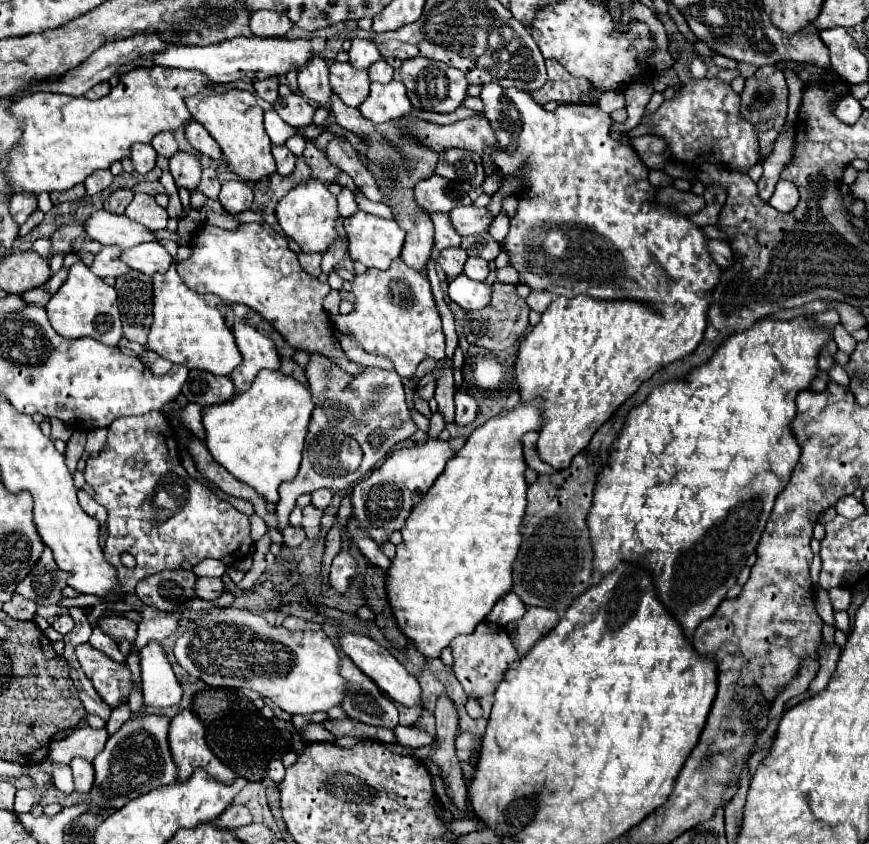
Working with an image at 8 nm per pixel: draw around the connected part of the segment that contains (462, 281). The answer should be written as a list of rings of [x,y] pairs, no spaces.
[[[459,274],[449,282],[449,298],[463,310],[481,310],[491,300],[491,284],[485,280],[473,280],[467,274]]]

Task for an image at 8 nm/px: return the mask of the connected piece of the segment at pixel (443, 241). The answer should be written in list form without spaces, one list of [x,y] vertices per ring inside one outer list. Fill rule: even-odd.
[[[439,212],[439,214],[429,214],[433,224],[435,224],[435,248],[443,250],[449,246],[459,246],[461,244],[461,236],[455,232],[451,220],[447,214]]]

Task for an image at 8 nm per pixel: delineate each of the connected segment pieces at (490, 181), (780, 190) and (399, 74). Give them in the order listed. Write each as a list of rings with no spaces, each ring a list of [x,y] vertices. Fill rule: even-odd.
[[[493,164],[493,174],[487,174],[487,176],[485,176],[483,192],[487,192],[487,194],[495,194],[497,188],[499,188],[499,182],[501,182],[501,180],[503,180],[503,176],[501,176],[499,168]]]
[[[779,180],[779,182],[777,182],[777,188],[775,188],[775,192],[773,192],[773,196],[769,198],[769,204],[771,204],[775,210],[791,212],[791,210],[797,206],[797,200],[799,200],[797,186],[795,186],[793,182]]]
[[[431,58],[403,60],[401,68],[395,70],[395,80],[405,84],[407,96],[415,110],[427,110],[427,112],[439,112],[439,114],[455,112],[457,106],[465,100],[467,88],[469,88],[469,82],[461,70],[447,66],[443,62],[431,60]]]

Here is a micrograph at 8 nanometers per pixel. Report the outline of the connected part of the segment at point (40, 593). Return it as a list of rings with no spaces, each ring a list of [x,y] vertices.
[[[45,546],[39,562],[33,566],[31,574],[27,574],[27,578],[17,584],[15,592],[37,602],[39,606],[59,606],[69,576],[71,574],[59,570],[51,550]]]

